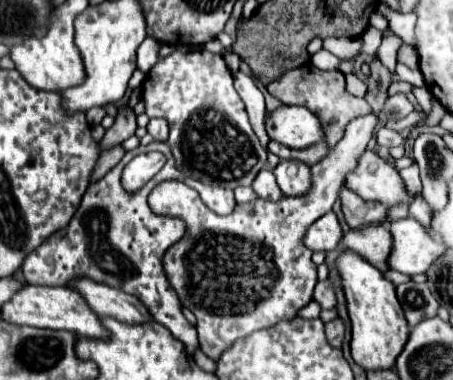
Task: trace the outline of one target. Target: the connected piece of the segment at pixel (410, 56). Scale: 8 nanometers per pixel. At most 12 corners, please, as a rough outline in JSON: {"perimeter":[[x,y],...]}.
{"perimeter":[[409,44],[401,46],[403,64],[419,68],[419,56]]}

